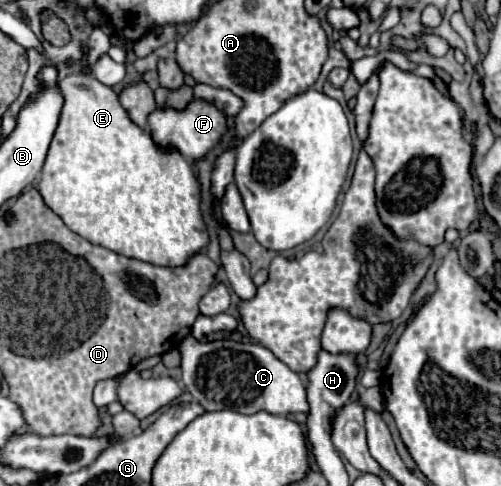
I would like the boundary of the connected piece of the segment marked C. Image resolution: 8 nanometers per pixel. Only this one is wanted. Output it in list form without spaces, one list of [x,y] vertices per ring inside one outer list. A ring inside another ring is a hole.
[[[191,334],[179,344],[181,352],[181,370],[183,370],[183,382],[187,392],[195,396],[195,400],[205,410],[235,410],[241,414],[255,414],[255,412],[271,412],[271,414],[307,414],[307,390],[301,382],[301,378],[281,360],[277,360],[267,348],[261,344],[243,344],[233,340],[219,340],[219,342],[199,342]]]

